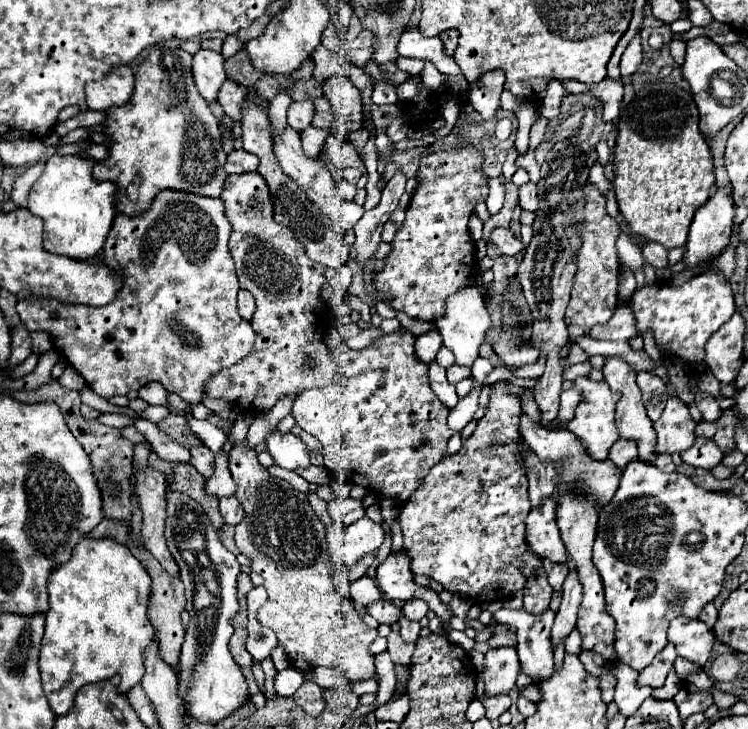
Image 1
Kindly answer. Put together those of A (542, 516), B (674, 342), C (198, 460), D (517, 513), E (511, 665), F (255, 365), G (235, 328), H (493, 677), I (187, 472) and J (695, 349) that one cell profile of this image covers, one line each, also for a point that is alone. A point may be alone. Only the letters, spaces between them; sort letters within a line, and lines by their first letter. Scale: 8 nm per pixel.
A
B J
C
D
E H
F
G
I

